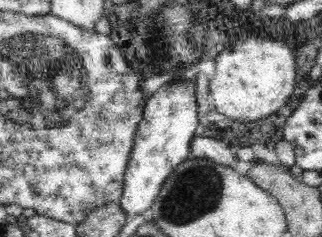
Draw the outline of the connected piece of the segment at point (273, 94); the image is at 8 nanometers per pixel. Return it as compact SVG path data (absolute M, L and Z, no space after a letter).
M253 31L235 39L231 47L218 53L214 72L213 81L209 81L209 99L213 101L217 112L239 121L255 121L269 117L287 103L296 83L297 61L289 45L271 37L261 37L259 32Z

